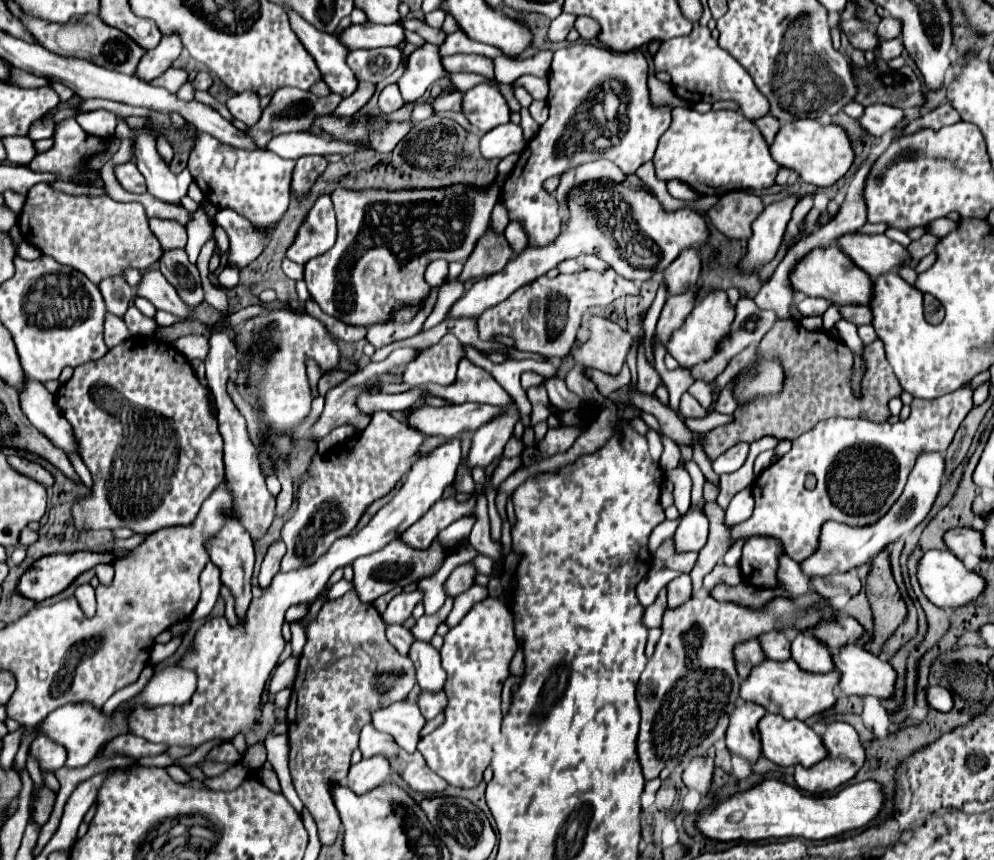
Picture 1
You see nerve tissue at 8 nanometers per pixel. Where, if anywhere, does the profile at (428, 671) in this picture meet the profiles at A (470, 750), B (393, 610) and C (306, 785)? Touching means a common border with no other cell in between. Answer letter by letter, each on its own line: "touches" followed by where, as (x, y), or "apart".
A: touches (443, 670)
B: apart
C: touches (414, 667)

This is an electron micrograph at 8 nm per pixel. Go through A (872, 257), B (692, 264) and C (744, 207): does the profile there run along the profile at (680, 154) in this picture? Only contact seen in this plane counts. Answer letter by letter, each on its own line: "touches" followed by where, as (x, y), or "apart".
A: apart
B: apart
C: touches (733, 191)

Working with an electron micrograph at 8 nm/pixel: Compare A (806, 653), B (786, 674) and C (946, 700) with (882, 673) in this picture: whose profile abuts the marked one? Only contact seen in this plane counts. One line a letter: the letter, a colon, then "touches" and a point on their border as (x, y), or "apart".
A: touches (834, 661)
B: touches (839, 679)
C: apart

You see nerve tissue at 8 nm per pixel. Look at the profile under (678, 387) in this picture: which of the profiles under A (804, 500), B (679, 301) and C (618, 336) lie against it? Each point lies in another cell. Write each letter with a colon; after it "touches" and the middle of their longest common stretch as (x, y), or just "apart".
A: apart
B: touches (659, 346)
C: apart

